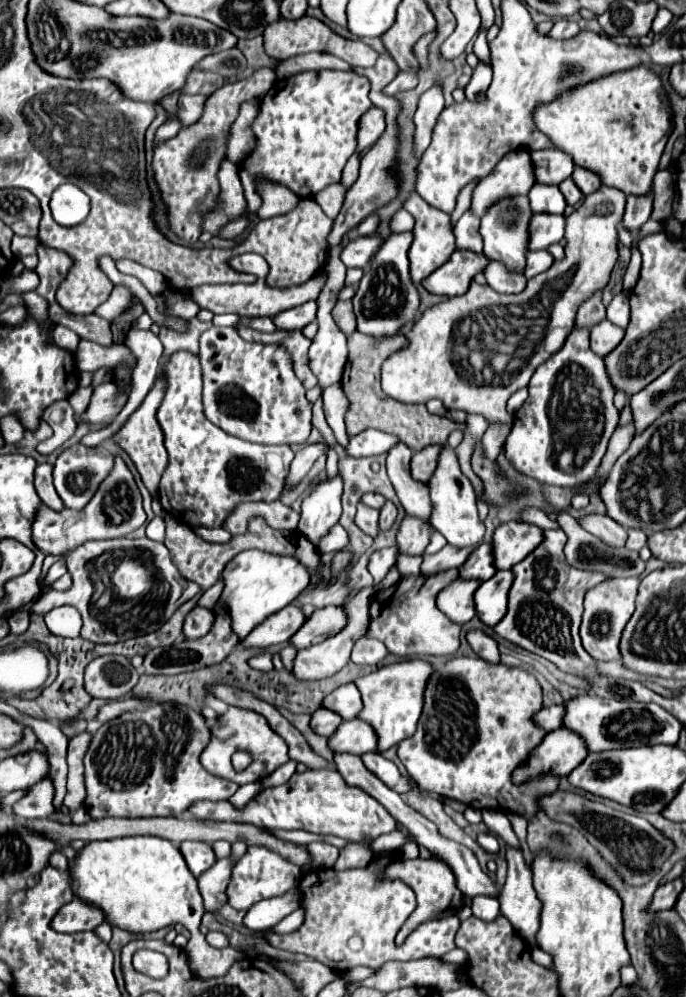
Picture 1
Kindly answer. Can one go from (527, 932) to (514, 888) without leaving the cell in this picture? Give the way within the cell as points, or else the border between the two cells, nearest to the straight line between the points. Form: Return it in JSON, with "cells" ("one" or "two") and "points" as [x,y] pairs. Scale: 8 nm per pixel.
{"cells":"one","points":[[522,924]]}

